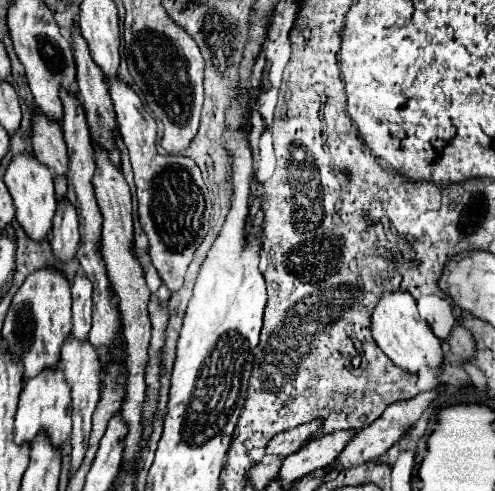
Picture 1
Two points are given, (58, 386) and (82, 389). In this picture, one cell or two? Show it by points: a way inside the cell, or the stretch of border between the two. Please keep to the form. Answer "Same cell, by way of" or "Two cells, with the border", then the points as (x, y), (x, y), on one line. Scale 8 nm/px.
Two cells, with the border (58, 365), (65, 372), (66, 379), (71, 387), (70, 415), (72, 419), (72, 432), (70, 437)

